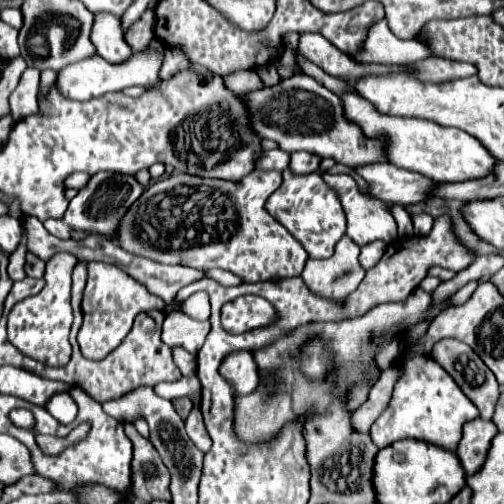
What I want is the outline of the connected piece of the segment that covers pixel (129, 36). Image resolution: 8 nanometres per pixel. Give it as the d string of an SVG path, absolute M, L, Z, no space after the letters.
M146 10L144 16L126 32L126 42L132 46L132 50L144 48L150 40L150 36L155 36L156 18L152 10Z

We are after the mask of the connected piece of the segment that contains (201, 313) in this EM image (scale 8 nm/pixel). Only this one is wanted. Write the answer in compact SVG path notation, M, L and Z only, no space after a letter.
M197 292L181 304L181 311L190 314L192 318L206 321L210 317L210 303L206 292Z

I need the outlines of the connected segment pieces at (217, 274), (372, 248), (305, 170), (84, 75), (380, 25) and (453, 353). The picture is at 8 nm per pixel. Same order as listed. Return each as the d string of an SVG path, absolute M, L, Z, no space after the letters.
M214 268L214 270L204 270L204 274L210 276L210 278L214 278L214 280L218 280L218 282L224 284L224 286L234 286L234 284L240 284L240 282L242 282L238 276L230 274L230 272L226 272L226 270L218 270L218 268Z
M372 242L372 244L362 246L362 248L360 248L360 258L358 258L358 260L360 260L360 266L362 266L364 270L372 268L372 266L382 258L384 248L386 248L384 242Z
M294 152L290 156L290 170L294 174L312 174L318 170L320 158L310 152Z
M162 50L160 52L136 52L128 62L122 64L108 64L98 54L92 58L86 58L82 62L70 64L64 70L60 70L60 76L56 78L56 88L64 98L86 102L90 98L100 98L106 92L118 92L128 86L150 86L158 82L158 70L162 66Z
M380 20L370 28L362 54L354 54L354 58L360 62L378 64L406 64L428 56L430 54L426 52L424 44L420 44L418 40L400 40L398 36L394 36L386 20Z
M444 338L444 340L434 344L432 358L438 364L442 364L442 368L454 378L454 382L460 386L460 390L476 404L476 408L480 410L480 418L482 420L490 420L492 412L494 412L494 404L496 404L500 392L498 392L498 382L496 382L494 374L480 360L480 356L468 344L464 344L460 340L454 340L454 338Z

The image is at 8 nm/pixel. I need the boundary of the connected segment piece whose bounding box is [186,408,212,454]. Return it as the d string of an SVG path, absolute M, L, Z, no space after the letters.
M192 408L190 416L188 416L188 420L186 420L186 432L188 432L190 440L196 444L198 450L202 450L204 454L210 450L210 444L212 444L212 442L210 442L210 436L208 436L208 432L206 432L206 426L204 426L204 422L202 422L202 414L200 414L198 408Z

